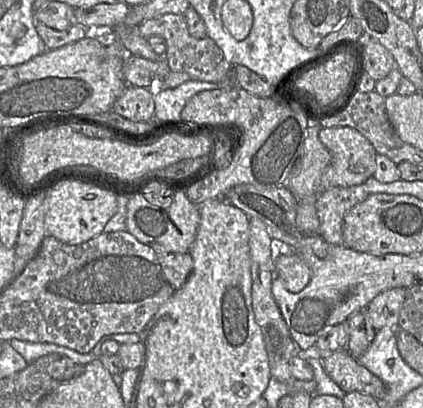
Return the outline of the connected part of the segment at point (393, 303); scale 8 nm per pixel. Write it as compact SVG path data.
M393 288L378 294L367 306L366 315L376 331L383 328L396 328L406 290Z

